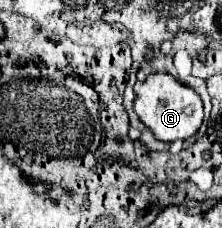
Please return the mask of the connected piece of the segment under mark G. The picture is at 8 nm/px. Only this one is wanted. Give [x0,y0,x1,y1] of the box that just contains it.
[133,72,203,142]

